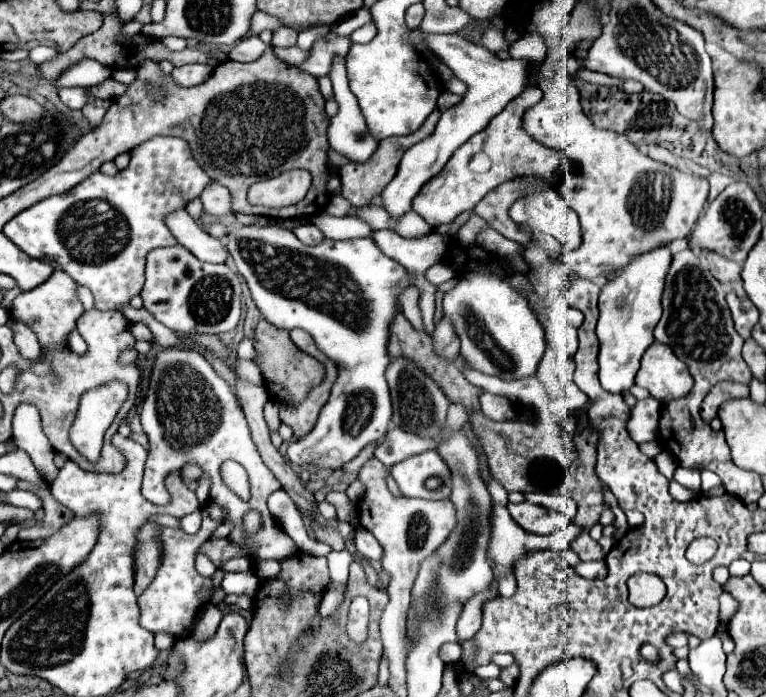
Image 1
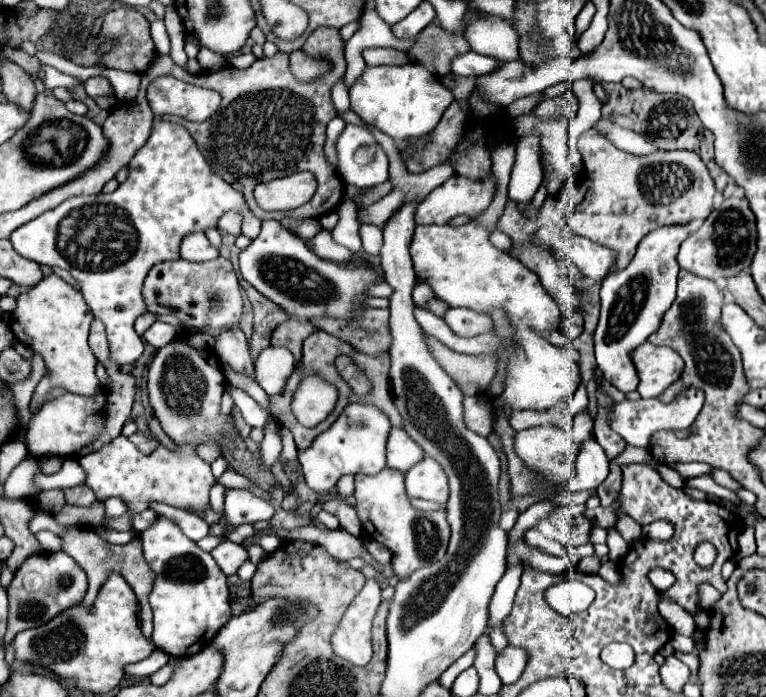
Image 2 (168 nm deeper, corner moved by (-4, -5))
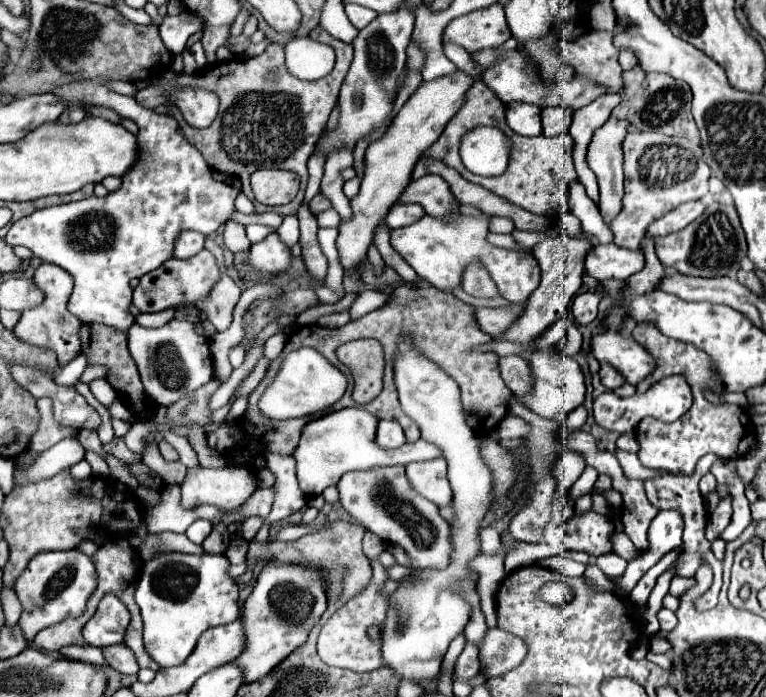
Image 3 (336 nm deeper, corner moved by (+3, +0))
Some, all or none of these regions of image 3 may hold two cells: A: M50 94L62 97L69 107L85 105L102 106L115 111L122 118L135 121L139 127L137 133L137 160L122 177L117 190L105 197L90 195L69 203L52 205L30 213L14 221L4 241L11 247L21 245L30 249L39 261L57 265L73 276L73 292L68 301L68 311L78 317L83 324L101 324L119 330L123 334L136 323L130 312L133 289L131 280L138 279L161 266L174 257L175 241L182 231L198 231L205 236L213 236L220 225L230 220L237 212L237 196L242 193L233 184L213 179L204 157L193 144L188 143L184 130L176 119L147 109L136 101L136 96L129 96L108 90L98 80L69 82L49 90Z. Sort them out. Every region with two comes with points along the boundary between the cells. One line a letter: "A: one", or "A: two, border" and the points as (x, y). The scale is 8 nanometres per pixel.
A: one

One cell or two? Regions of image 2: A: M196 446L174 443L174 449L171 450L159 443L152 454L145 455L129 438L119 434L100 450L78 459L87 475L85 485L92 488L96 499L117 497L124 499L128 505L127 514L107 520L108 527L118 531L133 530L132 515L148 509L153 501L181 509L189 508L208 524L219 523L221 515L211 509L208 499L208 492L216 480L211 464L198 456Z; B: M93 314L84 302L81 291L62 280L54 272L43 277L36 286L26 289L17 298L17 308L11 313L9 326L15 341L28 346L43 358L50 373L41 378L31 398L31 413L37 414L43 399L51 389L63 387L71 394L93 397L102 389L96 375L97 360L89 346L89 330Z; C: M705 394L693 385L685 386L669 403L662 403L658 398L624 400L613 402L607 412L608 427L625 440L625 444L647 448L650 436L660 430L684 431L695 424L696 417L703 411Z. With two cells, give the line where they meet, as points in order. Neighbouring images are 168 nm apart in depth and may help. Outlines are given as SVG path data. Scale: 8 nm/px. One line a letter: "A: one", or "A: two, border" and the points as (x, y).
A: one
B: one
C: one

